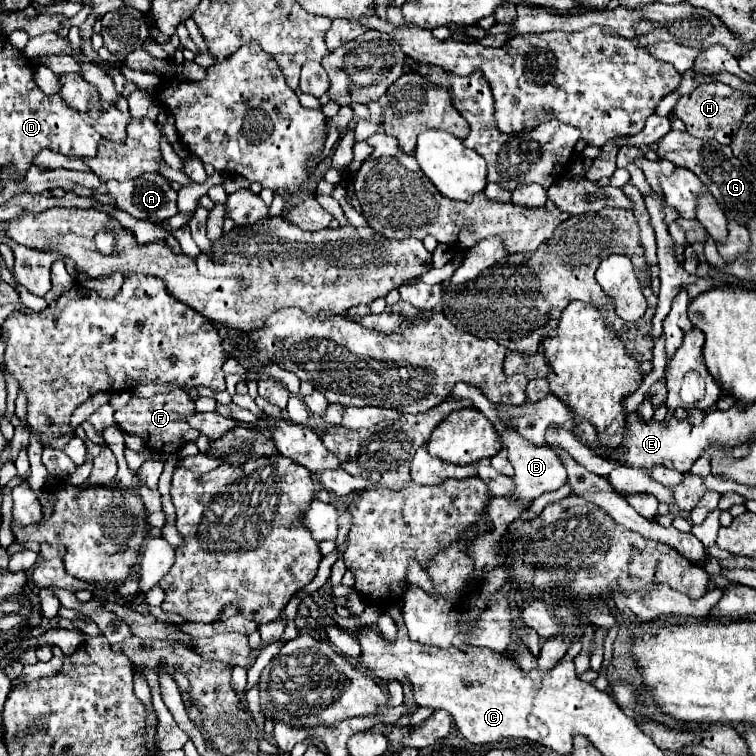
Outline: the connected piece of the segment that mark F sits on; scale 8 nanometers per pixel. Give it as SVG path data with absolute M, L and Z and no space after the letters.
M174 390L170 394L158 394L152 398L130 398L130 402L122 410L118 410L114 418L124 432L138 434L154 452L166 454L176 452L182 444L196 440L198 432L184 422L190 412L194 412L192 398L184 390Z

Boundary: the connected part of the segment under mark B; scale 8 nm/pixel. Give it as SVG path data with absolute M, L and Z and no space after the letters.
M512 430L500 432L500 442L508 448L508 460L514 466L512 480L516 484L516 492L510 496L510 500L534 500L534 498L542 496L544 492L552 492L552 490L558 490L560 486L564 486L566 470L550 446L534 446L534 444L526 442L518 432L512 432Z

